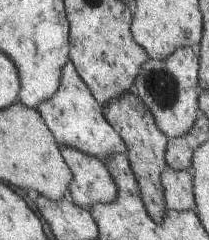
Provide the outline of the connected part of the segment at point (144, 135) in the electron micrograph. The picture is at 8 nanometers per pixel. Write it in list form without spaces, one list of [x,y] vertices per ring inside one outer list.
[[[135,90],[126,92],[118,98],[112,98],[104,105],[103,112],[107,116],[107,120],[116,128],[117,132],[120,132],[120,135],[123,135],[124,141],[127,143],[126,154],[137,175],[148,213],[158,223],[163,222],[167,203],[165,202],[162,175],[168,167],[166,155],[170,138],[158,127],[153,111]]]

